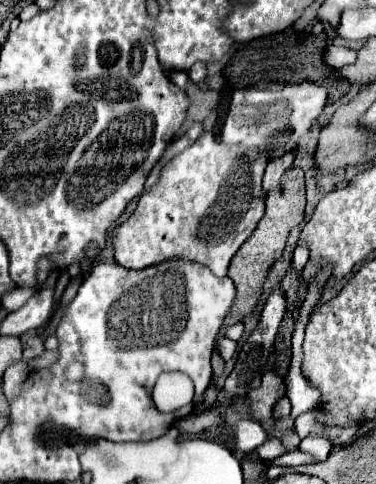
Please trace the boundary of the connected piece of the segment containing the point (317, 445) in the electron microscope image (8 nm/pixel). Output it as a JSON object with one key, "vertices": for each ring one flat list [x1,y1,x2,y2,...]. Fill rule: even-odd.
{"vertices":[[309,435,309,437,305,437,301,441,299,449,305,451,305,453,315,455,317,457,317,463,319,463,319,461,325,461,325,457,331,453,333,443,325,435]]}

